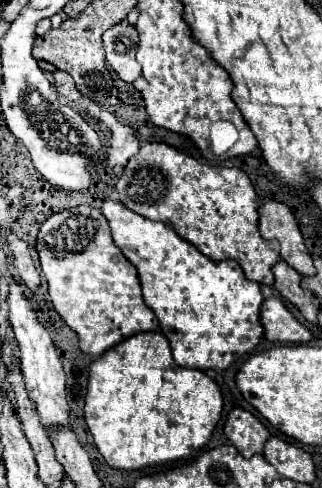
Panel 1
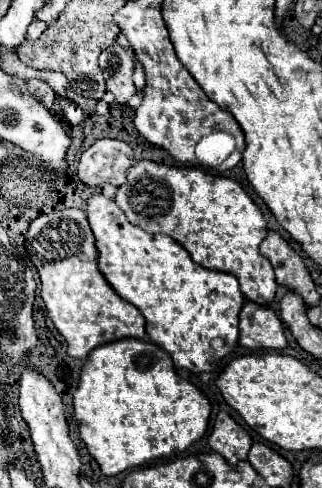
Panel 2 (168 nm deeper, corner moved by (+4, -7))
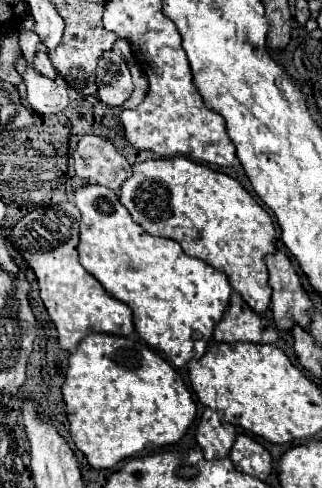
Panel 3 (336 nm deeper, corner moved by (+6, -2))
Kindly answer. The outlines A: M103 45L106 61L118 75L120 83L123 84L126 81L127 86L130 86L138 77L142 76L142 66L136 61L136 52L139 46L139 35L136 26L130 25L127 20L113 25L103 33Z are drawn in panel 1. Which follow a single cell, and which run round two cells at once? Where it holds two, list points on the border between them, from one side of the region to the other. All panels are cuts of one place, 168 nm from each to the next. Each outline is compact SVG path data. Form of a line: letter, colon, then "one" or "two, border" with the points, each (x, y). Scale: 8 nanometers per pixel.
A: one

